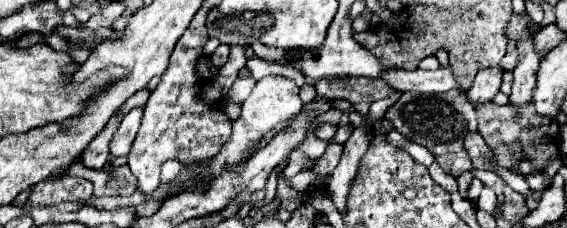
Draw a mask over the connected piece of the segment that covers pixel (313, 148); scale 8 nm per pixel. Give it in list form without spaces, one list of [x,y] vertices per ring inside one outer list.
[[[306,136],[306,140],[300,144],[300,150],[308,156],[308,158],[320,158],[322,154],[324,154],[324,150],[326,150],[326,146],[328,146],[328,142],[322,142],[320,138],[316,138],[316,136]]]

